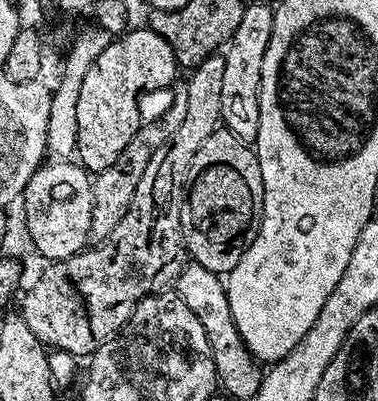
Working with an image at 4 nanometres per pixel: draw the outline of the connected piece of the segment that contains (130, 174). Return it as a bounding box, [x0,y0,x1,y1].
[90,84,188,243]

